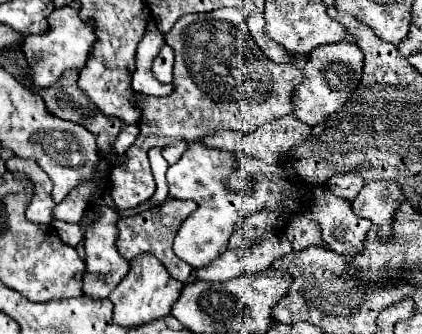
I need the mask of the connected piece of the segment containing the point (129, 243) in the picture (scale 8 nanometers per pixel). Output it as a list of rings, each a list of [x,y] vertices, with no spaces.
[[[169,198],[165,200],[163,204],[155,206],[155,208],[149,208],[137,216],[129,216],[129,218],[123,218],[119,220],[119,240],[117,240],[117,248],[121,252],[121,256],[125,256],[127,260],[133,260],[137,258],[139,254],[153,254],[155,258],[161,260],[161,264],[167,268],[167,272],[179,280],[179,282],[185,282],[191,274],[191,266],[185,264],[183,260],[175,258],[171,246],[173,246],[173,238],[181,226],[181,222],[191,214],[195,212],[197,204],[193,200],[175,200],[175,198]]]

